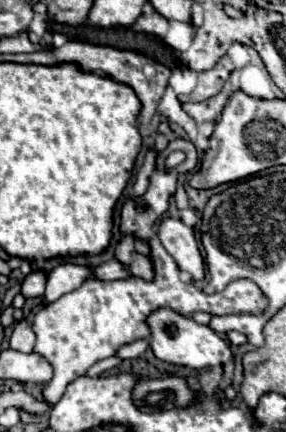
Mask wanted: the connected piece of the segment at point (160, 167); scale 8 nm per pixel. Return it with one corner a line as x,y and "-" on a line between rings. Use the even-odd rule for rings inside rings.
180,138
172,140
168,148
158,156
156,170
150,178
150,188
142,198
142,204
146,204
148,210
144,210
132,198
128,198
122,208
122,224
120,224
122,234
134,234
136,238
146,240
152,248
154,272
156,272
152,282
144,282
142,278
128,278
128,280
114,280
114,282
92,278
92,280
86,280
74,292
68,292
62,298
58,298
54,304
40,308
40,312
34,316
34,322
32,322
32,330
36,334
34,352
44,356
54,368
54,378
46,384
46,390
44,390
46,402
56,404
64,396
64,390
70,382
84,376
88,368
96,364
98,360
114,356
120,346
140,338
148,338
150,328
146,324
146,318
158,308
170,308
182,316
190,316
192,312
208,312
212,316
258,314
266,310
266,296
262,296
260,288
252,280
234,280
226,286
226,290
212,296
198,290
190,282
182,282
176,262
164,250
158,236
152,232
152,224
156,222
156,218
160,218
168,210
168,200
176,190
178,174
192,170
196,162
198,162
196,148
190,140
180,140
-
176,150
184,152
186,160
178,164
176,168
168,170
164,162
168,154

